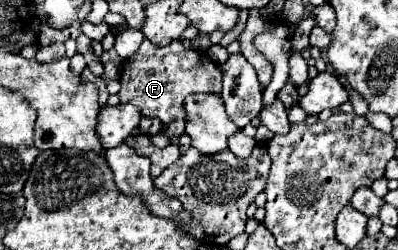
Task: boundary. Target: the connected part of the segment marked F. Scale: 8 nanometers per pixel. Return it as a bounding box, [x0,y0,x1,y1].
[119,38,221,138]

